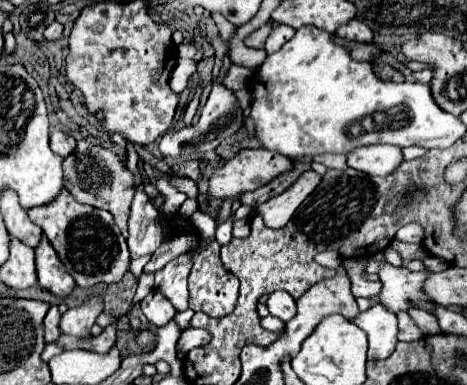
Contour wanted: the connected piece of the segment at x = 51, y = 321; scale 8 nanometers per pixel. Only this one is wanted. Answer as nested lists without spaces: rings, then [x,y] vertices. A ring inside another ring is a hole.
[[[53,305],[45,317],[45,341],[51,343],[51,341],[57,341],[57,337],[61,335],[59,331],[59,321],[61,321],[61,313],[57,309],[57,305]]]

